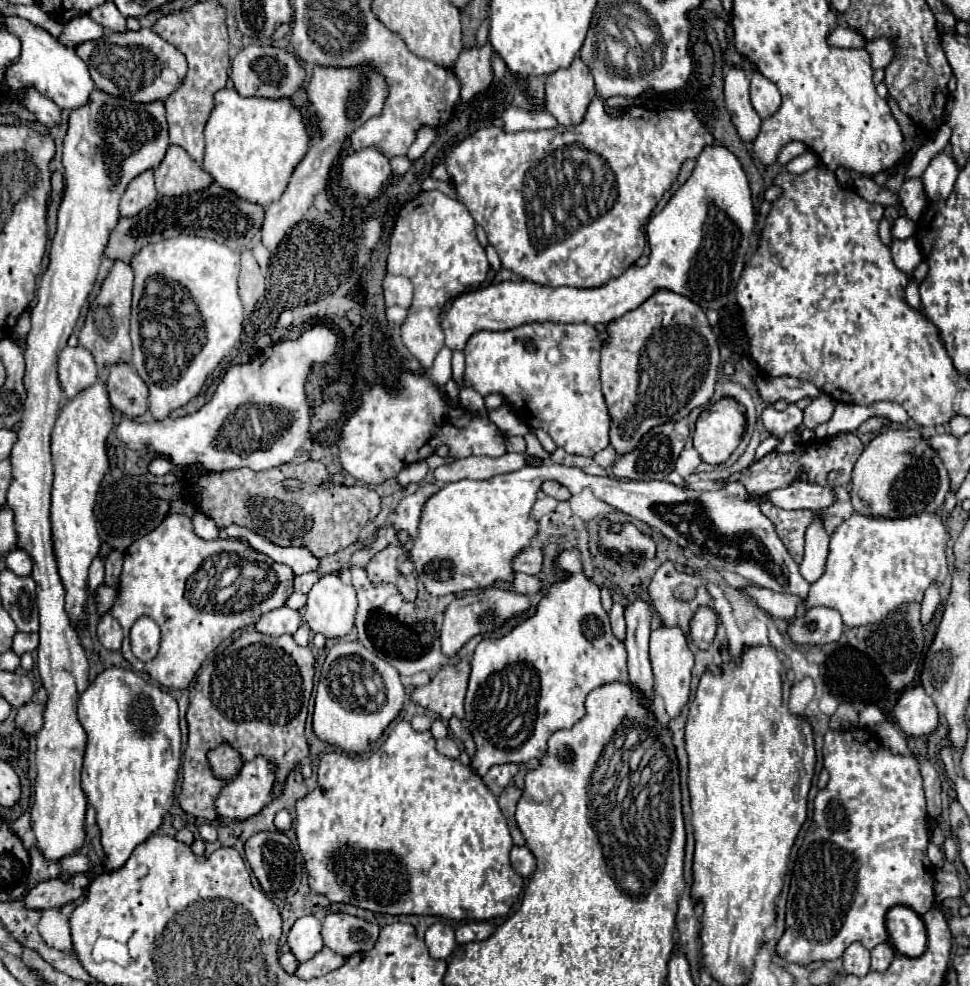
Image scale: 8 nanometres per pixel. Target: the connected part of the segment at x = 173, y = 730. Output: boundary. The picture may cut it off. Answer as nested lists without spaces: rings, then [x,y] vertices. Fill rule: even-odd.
[[[112,666],[98,674],[98,678],[80,696],[78,720],[88,734],[82,768],[82,790],[88,798],[88,804],[96,810],[96,826],[100,830],[100,842],[106,854],[106,870],[114,872],[124,866],[124,862],[130,858],[132,850],[140,842],[144,842],[152,832],[162,826],[166,812],[174,804],[182,744],[178,704],[174,696],[142,680],[136,672]]]

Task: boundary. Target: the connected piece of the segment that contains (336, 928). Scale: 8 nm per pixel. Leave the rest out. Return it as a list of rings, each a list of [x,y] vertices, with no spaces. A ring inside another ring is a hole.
[[[330,912],[330,914],[326,914],[326,918],[322,920],[322,932],[320,932],[320,934],[322,934],[324,944],[326,944],[330,950],[334,950],[336,954],[348,958],[348,956],[352,956],[352,954],[356,954],[356,952],[366,952],[366,950],[370,950],[370,948],[376,944],[378,932],[380,932],[380,928],[378,928],[376,924],[366,922],[366,920],[358,918],[358,916],[352,916],[352,914],[346,914],[346,912]]]

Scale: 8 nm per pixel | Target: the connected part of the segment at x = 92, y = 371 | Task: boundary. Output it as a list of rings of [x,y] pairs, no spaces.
[[[66,346],[58,358],[58,376],[66,398],[74,398],[78,392],[90,388],[98,380],[92,352],[82,346]]]

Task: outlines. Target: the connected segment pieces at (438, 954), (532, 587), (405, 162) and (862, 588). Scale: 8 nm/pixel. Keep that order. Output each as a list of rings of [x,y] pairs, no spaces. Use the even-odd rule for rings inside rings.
[[[434,924],[426,930],[426,946],[430,950],[430,956],[436,960],[448,960],[454,946],[456,946],[456,938],[454,938],[454,930],[446,924]]]
[[[516,572],[516,576],[514,576],[514,590],[520,592],[520,594],[534,596],[536,592],[542,590],[542,580],[538,576],[528,576],[528,574]]]
[[[396,156],[396,158],[390,158],[390,168],[392,168],[392,172],[396,174],[396,176],[402,176],[402,174],[406,174],[406,170],[410,168],[410,160],[406,158],[406,156]]]
[[[852,514],[844,520],[830,540],[830,558],[826,560],[824,574],[810,584],[810,592],[804,598],[804,606],[826,606],[840,612],[844,624],[848,628],[864,626],[872,622],[884,620],[890,612],[898,610],[904,602],[920,602],[924,598],[926,588],[936,580],[944,582],[948,564],[946,564],[946,542],[948,532],[940,514],[916,514],[912,518],[902,520],[886,520],[886,518],[868,518],[862,514]]]

